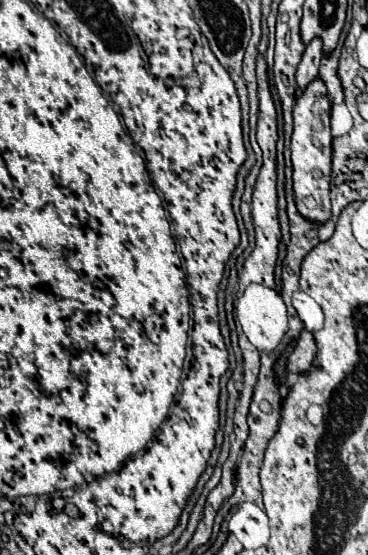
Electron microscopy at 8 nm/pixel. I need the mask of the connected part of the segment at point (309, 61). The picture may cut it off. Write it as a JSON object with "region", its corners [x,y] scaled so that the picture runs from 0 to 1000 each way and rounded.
{"region":[[[853,70],[826,92],[826,103],[804,128],[804,150],[810,150],[815,164],[826,164],[826,157],[837,157],[837,150],[864,139],[864,121],[870,121],[870,106],[875,106],[870,81],[875,81],[870,70]]]}

